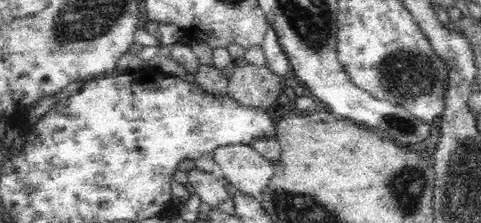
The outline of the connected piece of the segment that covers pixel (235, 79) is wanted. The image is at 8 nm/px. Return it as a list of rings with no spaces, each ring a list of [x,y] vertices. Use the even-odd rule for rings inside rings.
[[[268,63],[262,66],[242,66],[233,68],[228,80],[228,95],[238,99],[240,104],[252,105],[269,111],[276,106],[276,96],[284,88],[282,75],[274,73]]]

